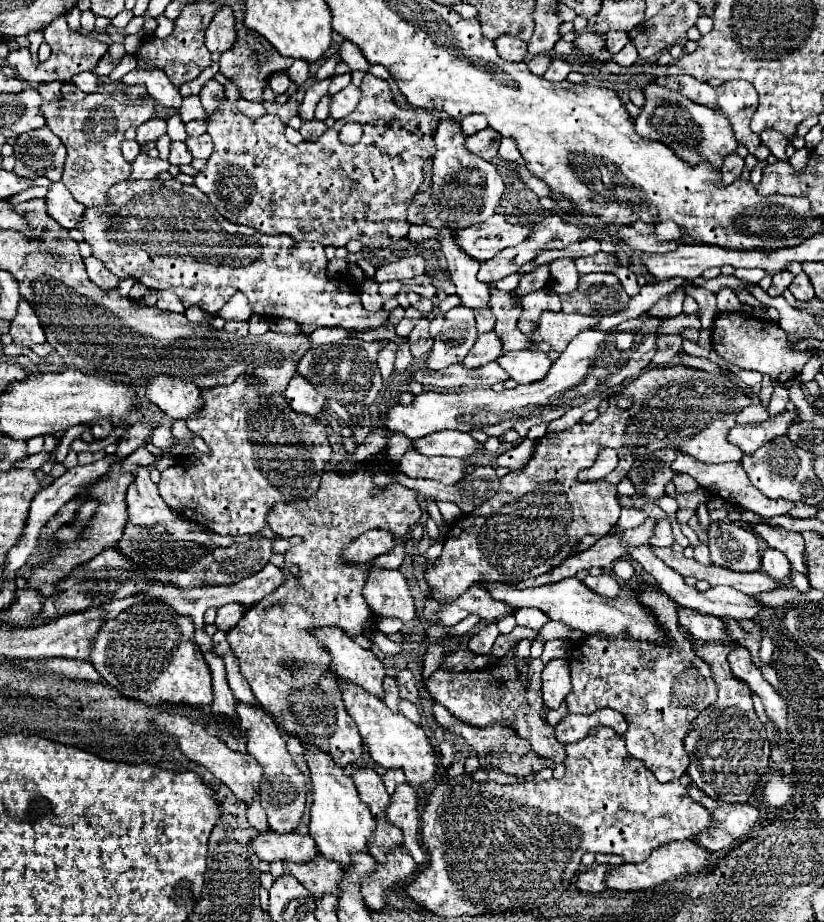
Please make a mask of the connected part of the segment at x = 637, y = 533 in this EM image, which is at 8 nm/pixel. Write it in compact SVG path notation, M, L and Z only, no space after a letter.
M648 518L642 526L634 528L634 530L632 530L632 540L628 540L628 542L632 542L632 546L640 546L642 542L648 542L648 538L650 538L652 528L654 528L654 524L656 524L656 522L658 522L658 520Z

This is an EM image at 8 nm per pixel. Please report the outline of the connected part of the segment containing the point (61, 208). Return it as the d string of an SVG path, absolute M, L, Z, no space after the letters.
M54 182L48 188L46 194L46 212L66 230L72 230L78 226L78 222L82 220L82 214L86 210L86 206L74 202L72 194L66 190L66 186L62 182Z

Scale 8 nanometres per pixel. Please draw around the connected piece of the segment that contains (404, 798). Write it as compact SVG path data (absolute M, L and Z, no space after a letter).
M410 784L398 786L396 794L390 800L388 822L398 826L404 832L404 848L412 854L412 858L424 866L428 862L428 852L420 844L418 836L418 822L420 822L420 812L418 812L418 794Z

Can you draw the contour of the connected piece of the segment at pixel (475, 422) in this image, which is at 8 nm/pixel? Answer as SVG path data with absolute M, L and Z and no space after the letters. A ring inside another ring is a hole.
M652 318L650 322L632 320L624 322L632 324L634 340L632 348L620 350L612 338L610 332L600 330L584 330L578 334L566 350L560 354L558 360L552 362L548 374L542 380L530 382L530 384L518 384L512 390L494 392L492 388L474 388L466 392L422 392L414 398L410 406L394 404L388 408L384 420L390 432L402 432L408 438L416 440L426 434L438 432L438 430L482 430L490 436L502 436L506 430L514 428L522 438L526 438L526 432L530 426L540 422L552 422L560 418L566 410L580 406L588 402L592 396L608 394L632 376L640 376L642 370L650 364L650 358L654 356L654 342L656 342L656 328L660 324L658 318ZM534 408L542 408L540 414L534 414Z

